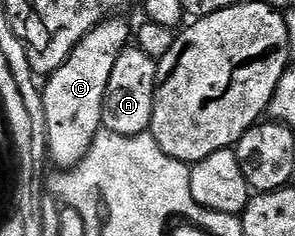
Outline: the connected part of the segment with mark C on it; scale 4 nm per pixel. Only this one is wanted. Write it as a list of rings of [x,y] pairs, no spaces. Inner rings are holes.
[[[111,16],[99,24],[92,32],[72,48],[68,60],[56,68],[45,79],[41,87],[44,104],[44,120],[48,128],[48,158],[59,171],[73,169],[85,158],[92,146],[93,138],[102,130],[102,105],[104,92],[108,92],[108,79],[112,77],[112,67],[116,56],[132,38],[132,26],[122,16]]]

